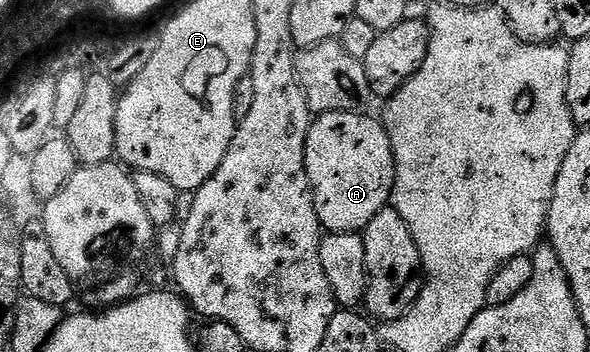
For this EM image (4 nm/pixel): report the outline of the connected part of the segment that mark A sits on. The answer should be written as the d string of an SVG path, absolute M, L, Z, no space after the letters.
M348 110L317 115L306 137L306 175L310 177L310 193L314 196L318 221L327 231L352 234L365 230L376 212L391 205L394 193L394 153L381 121L377 117L369 118L366 112Z

